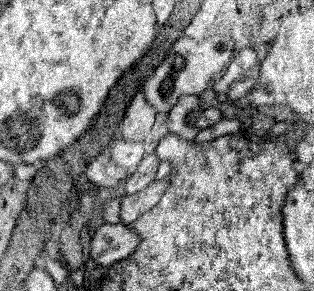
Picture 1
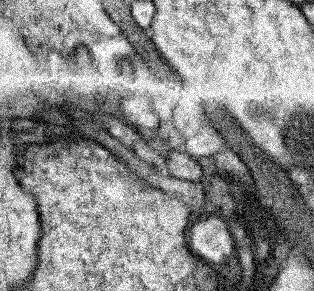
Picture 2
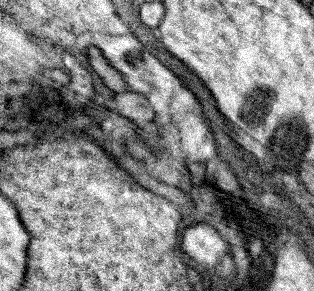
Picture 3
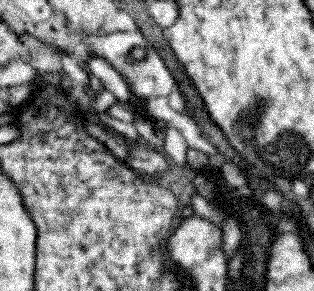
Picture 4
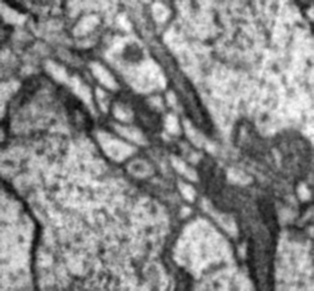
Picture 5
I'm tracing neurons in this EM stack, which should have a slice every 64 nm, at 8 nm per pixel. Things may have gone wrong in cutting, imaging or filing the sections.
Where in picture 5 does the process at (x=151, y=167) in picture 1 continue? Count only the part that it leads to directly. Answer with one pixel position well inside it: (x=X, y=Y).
(x=140, y=169)

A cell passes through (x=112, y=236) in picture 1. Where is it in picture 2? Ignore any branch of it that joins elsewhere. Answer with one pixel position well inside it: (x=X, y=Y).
(x=210, y=238)

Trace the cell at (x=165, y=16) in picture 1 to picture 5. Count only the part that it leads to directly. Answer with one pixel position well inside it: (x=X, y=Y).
(x=161, y=12)

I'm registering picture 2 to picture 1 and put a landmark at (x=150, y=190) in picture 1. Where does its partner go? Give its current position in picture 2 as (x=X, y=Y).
(x=175, y=183)

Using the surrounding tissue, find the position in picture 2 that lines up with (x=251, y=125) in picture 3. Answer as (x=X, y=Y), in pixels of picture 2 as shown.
(x=260, y=124)

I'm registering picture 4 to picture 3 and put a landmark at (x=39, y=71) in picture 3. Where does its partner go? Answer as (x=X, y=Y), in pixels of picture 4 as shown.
(x=36, y=74)

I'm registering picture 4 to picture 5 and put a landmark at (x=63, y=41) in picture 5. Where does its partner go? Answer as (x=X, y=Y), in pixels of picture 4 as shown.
(x=62, y=41)

